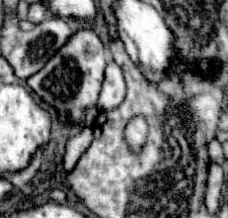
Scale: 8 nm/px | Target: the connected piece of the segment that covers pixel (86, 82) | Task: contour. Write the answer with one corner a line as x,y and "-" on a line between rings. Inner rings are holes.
79,29
45,63
45,67
41,71
37,71
35,75
31,75
27,79
27,85
45,103
55,107
61,115
65,115
69,119
69,123
81,123
81,111
85,111
85,107
93,107
93,103
97,103
105,65
107,65
107,53
105,53
105,47
103,47
99,35
93,29

